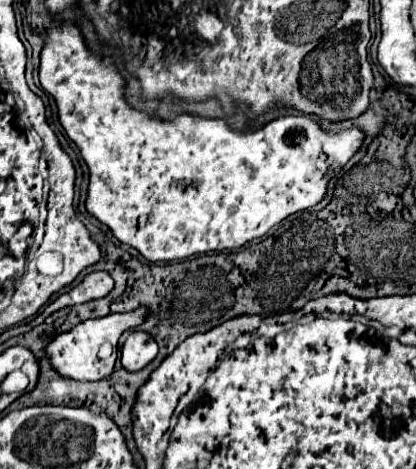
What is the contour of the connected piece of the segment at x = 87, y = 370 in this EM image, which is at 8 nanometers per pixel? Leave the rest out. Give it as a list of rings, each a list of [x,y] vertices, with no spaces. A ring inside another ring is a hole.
[[[137,309],[137,311],[125,313],[125,315],[121,313],[121,315],[107,315],[101,319],[81,321],[71,331],[55,335],[47,343],[45,355],[51,363],[51,367],[65,379],[73,379],[73,381],[105,379],[113,373],[115,355],[117,355],[117,341],[121,337],[121,333],[125,329],[135,329],[137,325],[143,323],[143,319],[145,319],[145,309]],[[111,347],[113,347],[113,353],[111,353]]]

